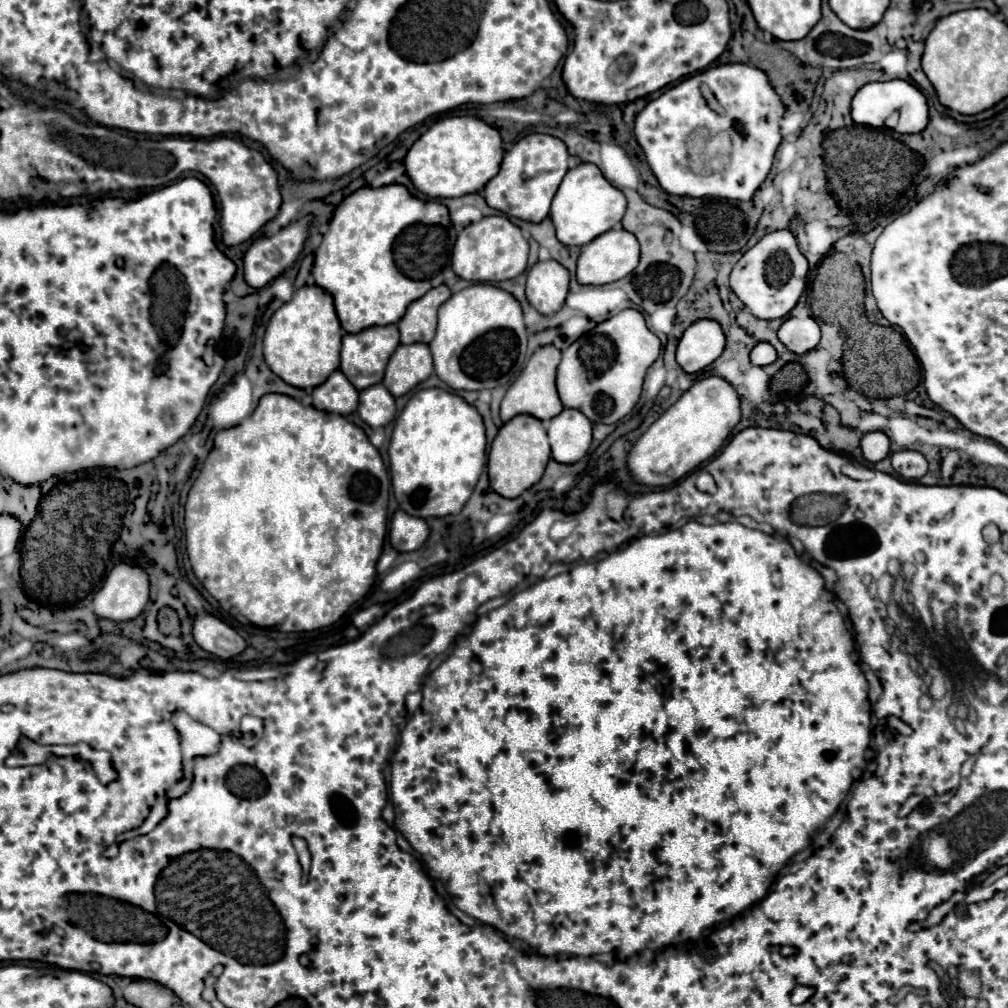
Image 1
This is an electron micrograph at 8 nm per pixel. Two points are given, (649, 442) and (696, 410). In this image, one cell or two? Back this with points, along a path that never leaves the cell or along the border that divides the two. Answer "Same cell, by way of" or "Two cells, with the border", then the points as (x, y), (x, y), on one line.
Same cell, by way of (676, 429)

